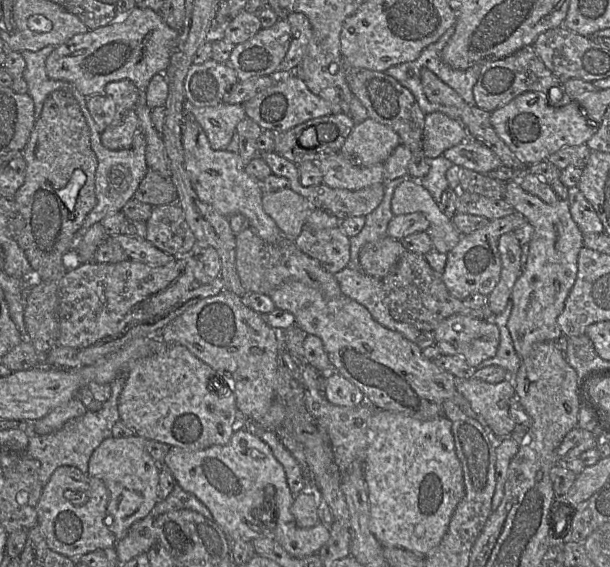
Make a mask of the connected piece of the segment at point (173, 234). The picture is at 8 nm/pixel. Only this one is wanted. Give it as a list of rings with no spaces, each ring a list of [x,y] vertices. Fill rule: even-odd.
[[[177,203],[153,206],[144,238],[173,257],[190,254],[197,242]]]

